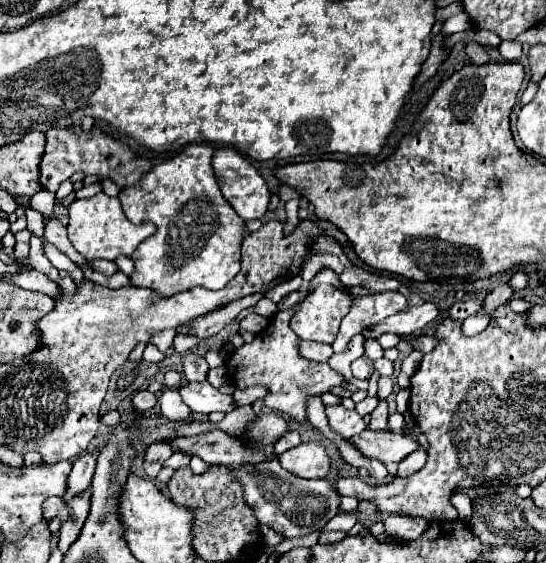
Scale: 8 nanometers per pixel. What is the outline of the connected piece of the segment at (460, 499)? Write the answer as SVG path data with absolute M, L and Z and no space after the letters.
M457 492L451 497L452 505L458 511L458 517L463 522L469 522L472 513L471 499L465 493Z

